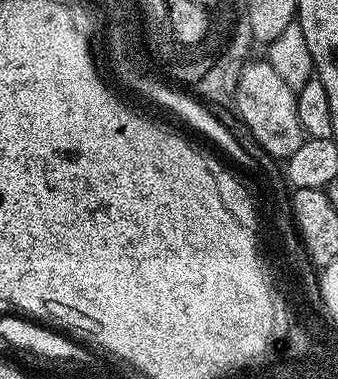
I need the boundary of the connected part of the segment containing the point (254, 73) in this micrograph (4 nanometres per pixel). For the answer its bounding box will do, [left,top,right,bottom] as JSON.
[236,62,306,162]

